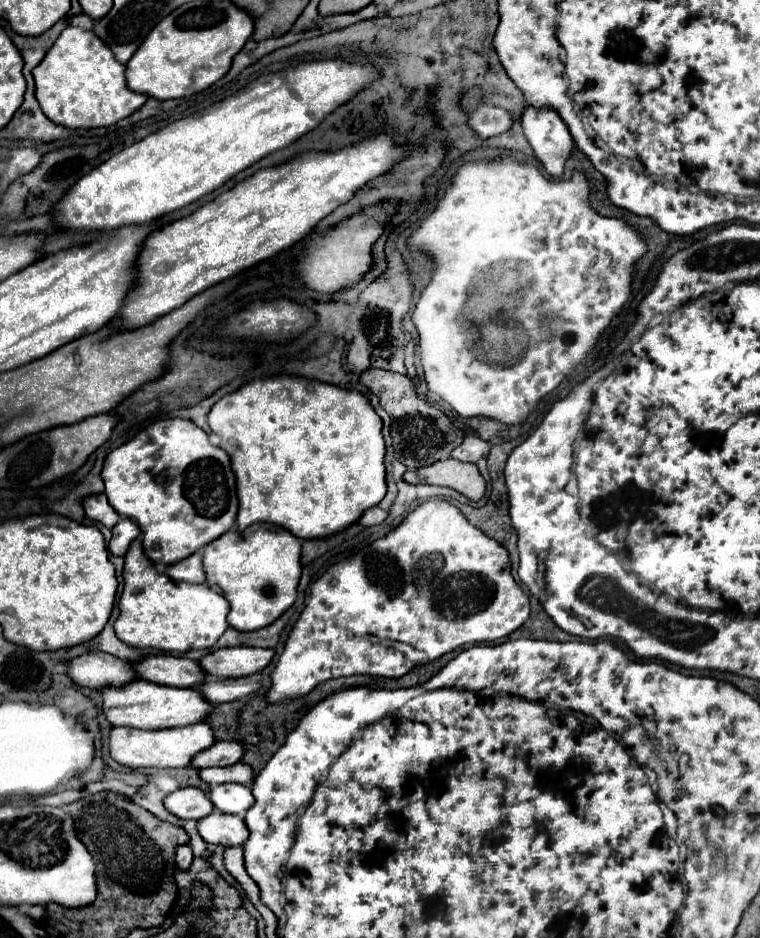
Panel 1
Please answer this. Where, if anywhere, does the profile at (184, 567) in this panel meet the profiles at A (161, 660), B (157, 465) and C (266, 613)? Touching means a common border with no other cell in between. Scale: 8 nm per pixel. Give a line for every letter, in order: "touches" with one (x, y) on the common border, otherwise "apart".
A: apart
B: touches (182, 559)
C: touches (202, 566)

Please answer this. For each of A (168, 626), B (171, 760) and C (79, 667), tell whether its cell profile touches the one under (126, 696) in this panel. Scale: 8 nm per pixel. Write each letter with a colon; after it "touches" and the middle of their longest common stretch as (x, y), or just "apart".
A: apart
B: touches (157, 729)
C: touches (116, 686)

